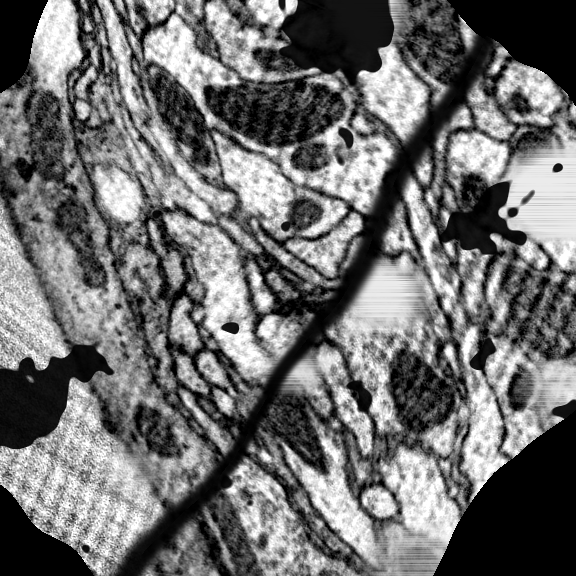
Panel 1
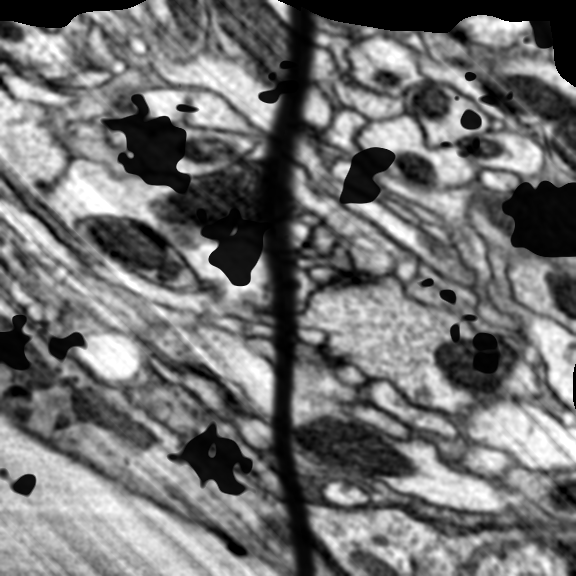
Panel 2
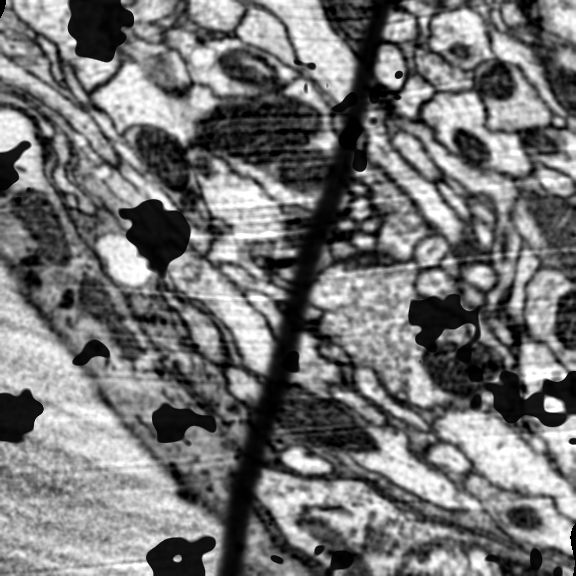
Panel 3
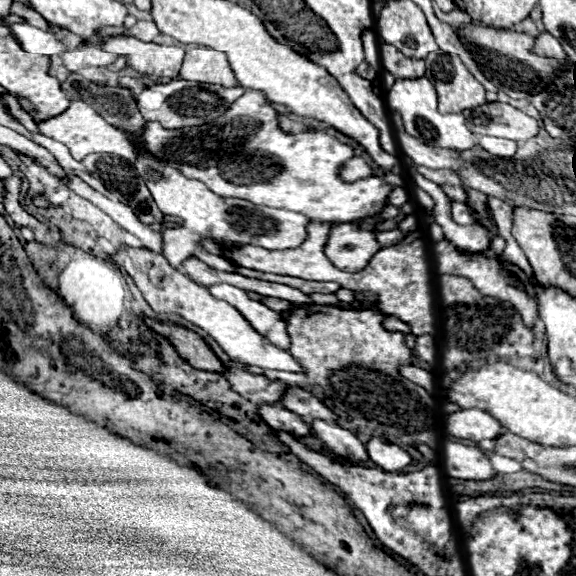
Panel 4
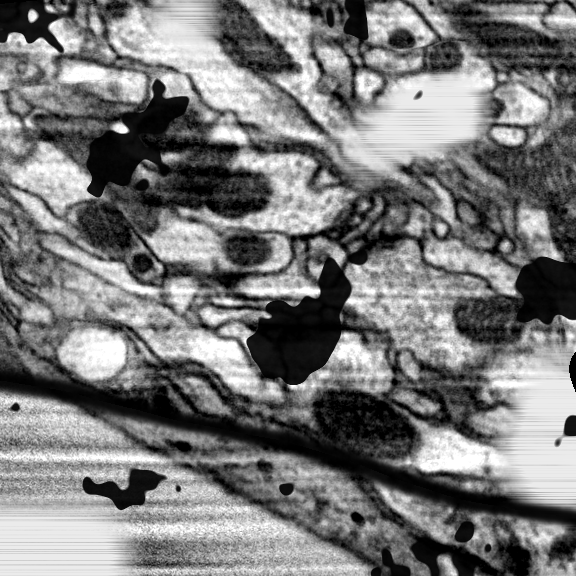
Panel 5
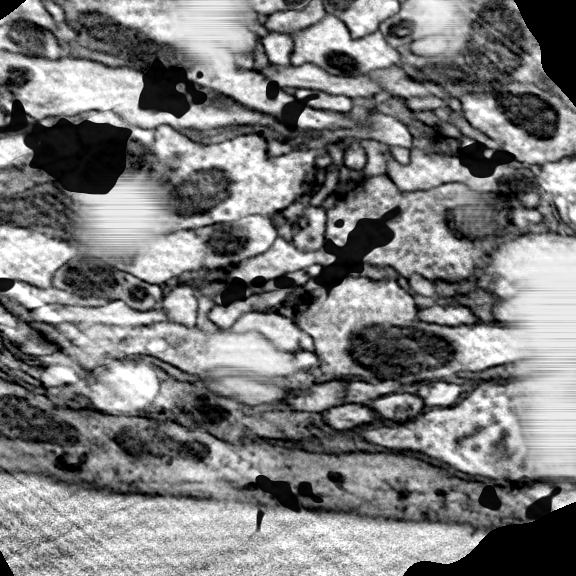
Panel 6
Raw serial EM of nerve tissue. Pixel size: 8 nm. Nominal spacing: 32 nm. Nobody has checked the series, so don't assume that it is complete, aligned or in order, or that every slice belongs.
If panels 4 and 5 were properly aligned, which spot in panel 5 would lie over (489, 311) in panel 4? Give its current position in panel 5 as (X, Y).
(504, 308)

